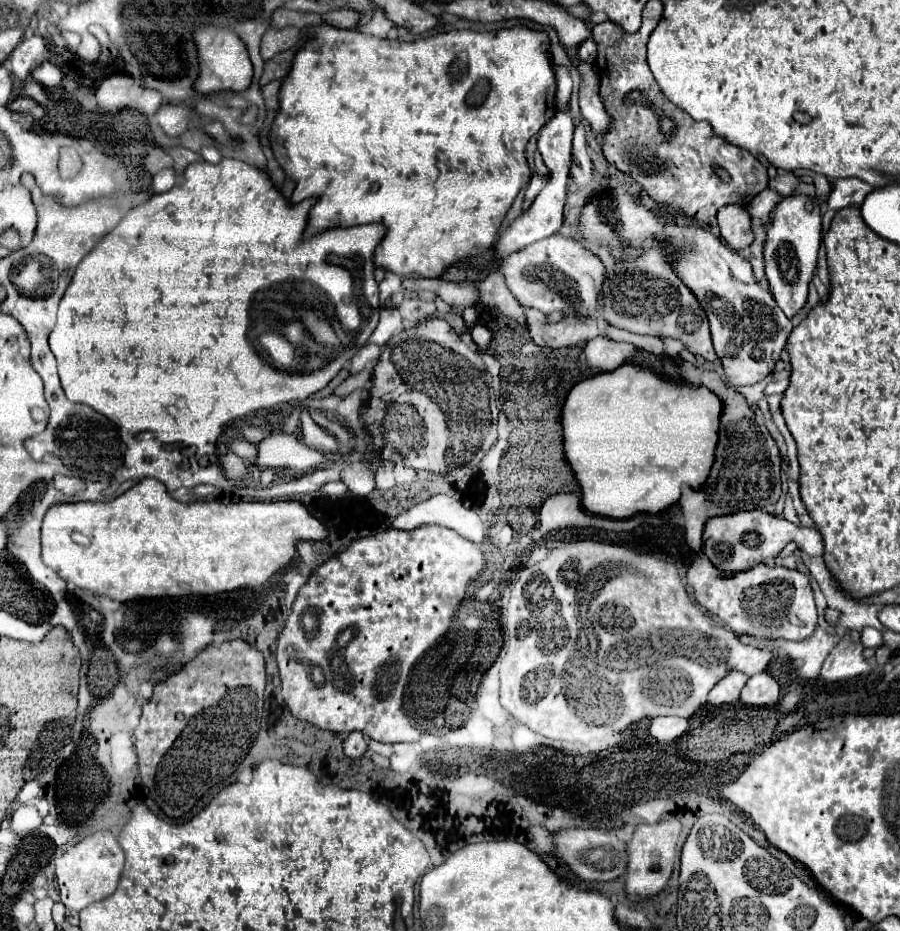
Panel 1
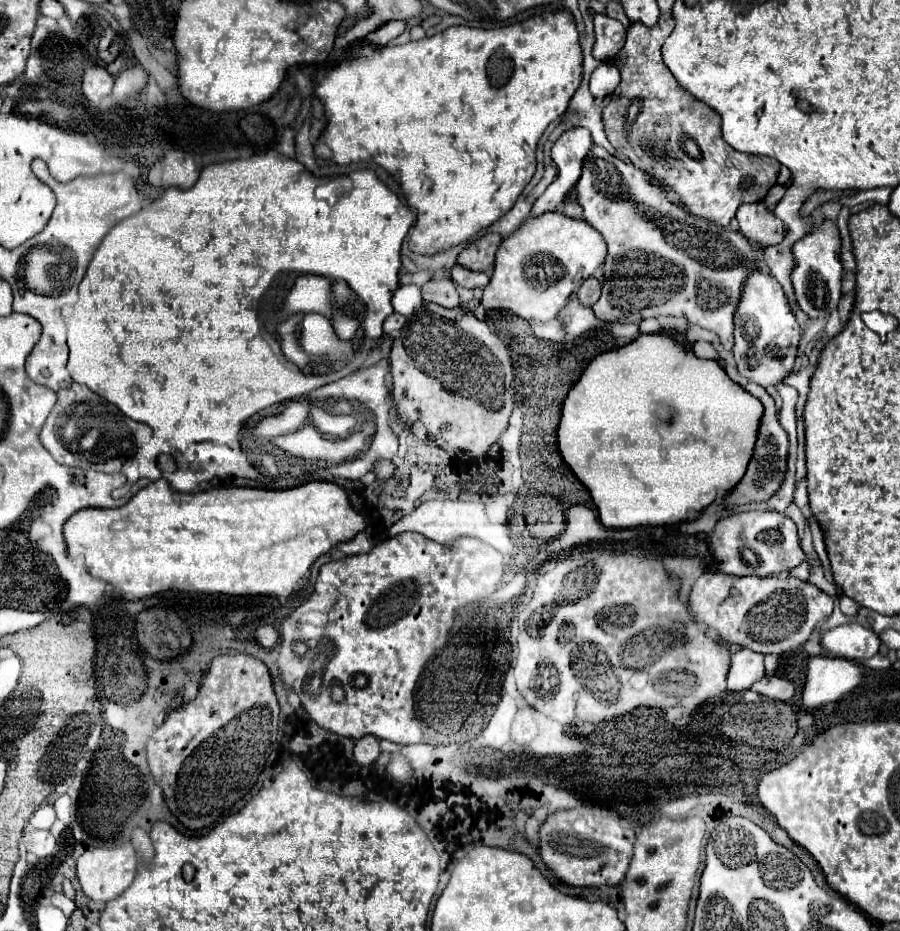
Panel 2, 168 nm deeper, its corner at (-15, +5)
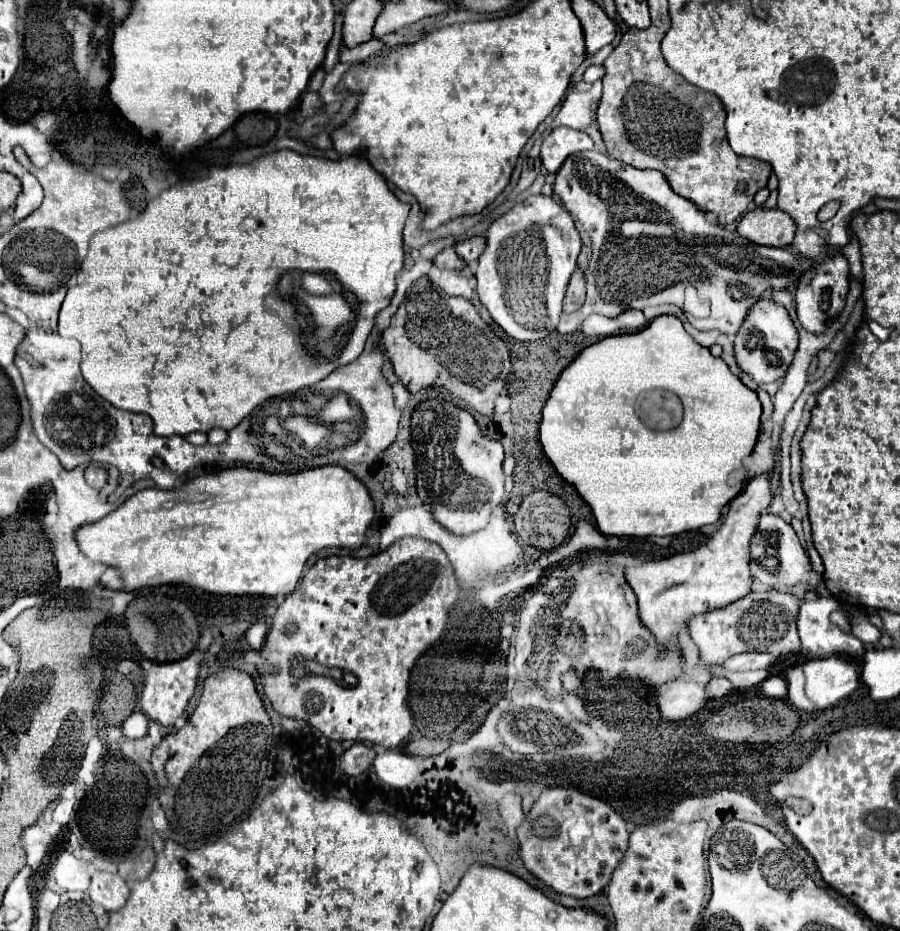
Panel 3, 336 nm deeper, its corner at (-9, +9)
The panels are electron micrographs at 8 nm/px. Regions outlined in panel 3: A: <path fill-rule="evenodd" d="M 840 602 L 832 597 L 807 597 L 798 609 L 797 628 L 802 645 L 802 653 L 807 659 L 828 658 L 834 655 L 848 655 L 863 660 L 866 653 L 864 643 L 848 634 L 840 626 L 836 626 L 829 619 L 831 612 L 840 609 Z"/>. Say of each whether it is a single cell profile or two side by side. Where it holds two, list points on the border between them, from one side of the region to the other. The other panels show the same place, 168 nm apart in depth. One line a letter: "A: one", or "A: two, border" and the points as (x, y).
A: one

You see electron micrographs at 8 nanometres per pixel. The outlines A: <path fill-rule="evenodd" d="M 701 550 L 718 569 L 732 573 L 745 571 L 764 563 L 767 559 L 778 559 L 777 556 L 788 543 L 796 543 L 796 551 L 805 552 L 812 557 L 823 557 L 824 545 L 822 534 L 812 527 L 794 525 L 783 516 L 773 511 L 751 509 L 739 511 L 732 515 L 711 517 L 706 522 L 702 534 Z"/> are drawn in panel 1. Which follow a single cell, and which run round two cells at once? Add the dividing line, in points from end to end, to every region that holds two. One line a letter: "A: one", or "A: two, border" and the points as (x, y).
A: one

